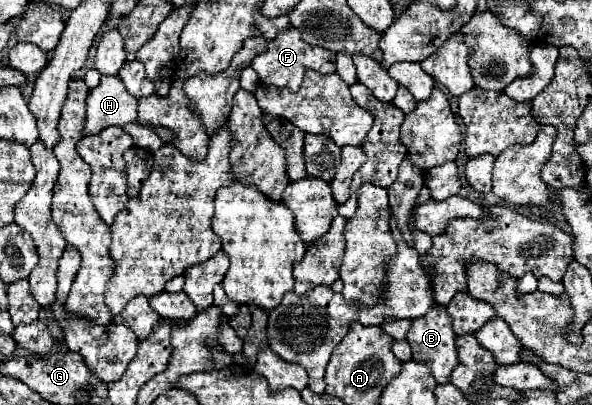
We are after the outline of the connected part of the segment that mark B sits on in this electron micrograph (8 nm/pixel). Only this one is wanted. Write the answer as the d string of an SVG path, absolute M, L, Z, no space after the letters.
M435 304L435 308L431 308L425 316L411 320L411 328L407 332L407 342L409 342L411 350L413 350L413 360L427 364L433 378L439 384L447 384L451 380L453 368L459 364L457 342L455 340L457 340L457 336L455 336L453 328L451 328L451 316L449 316L447 308L439 306L439 304Z

